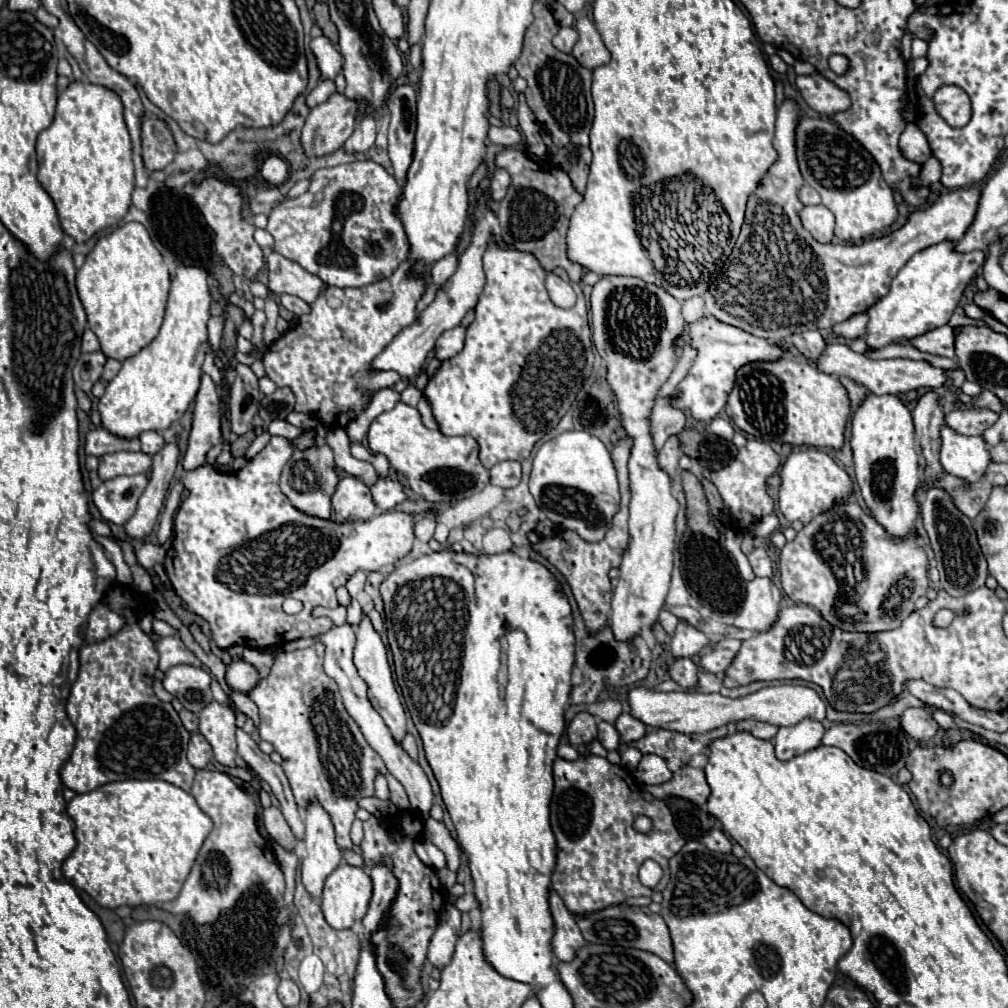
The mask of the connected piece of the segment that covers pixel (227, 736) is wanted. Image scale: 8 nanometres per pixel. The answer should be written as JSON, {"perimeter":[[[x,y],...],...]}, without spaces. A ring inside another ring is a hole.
{"perimeter":[[[210,701],[198,715],[200,733],[214,749],[214,757],[222,765],[234,765],[236,741],[234,741],[234,711],[226,703]]]}

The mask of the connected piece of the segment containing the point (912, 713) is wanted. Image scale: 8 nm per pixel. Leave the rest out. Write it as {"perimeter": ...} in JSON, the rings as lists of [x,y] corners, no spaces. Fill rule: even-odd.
{"perimeter":[[[910,707],[902,713],[902,729],[914,741],[928,741],[938,733],[940,725],[928,715],[924,707]]]}

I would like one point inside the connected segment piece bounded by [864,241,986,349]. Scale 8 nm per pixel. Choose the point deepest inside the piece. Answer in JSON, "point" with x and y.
{"point":[923,296]}

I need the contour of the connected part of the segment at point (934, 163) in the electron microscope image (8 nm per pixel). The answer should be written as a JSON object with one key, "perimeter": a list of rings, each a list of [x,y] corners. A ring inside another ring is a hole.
{"perimeter":[[[930,157],[924,165],[922,165],[922,171],[920,171],[920,185],[932,185],[936,181],[940,181],[942,177],[942,165],[936,157]]]}

